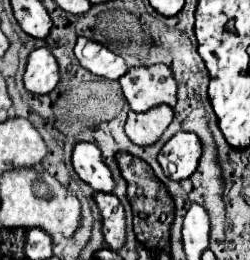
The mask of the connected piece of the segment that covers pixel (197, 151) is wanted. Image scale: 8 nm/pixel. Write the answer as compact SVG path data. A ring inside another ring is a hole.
M182 131L182 133L176 133L162 147L158 155L158 163L162 165L164 173L170 179L182 181L196 171L200 157L202 157L202 143L198 135Z

